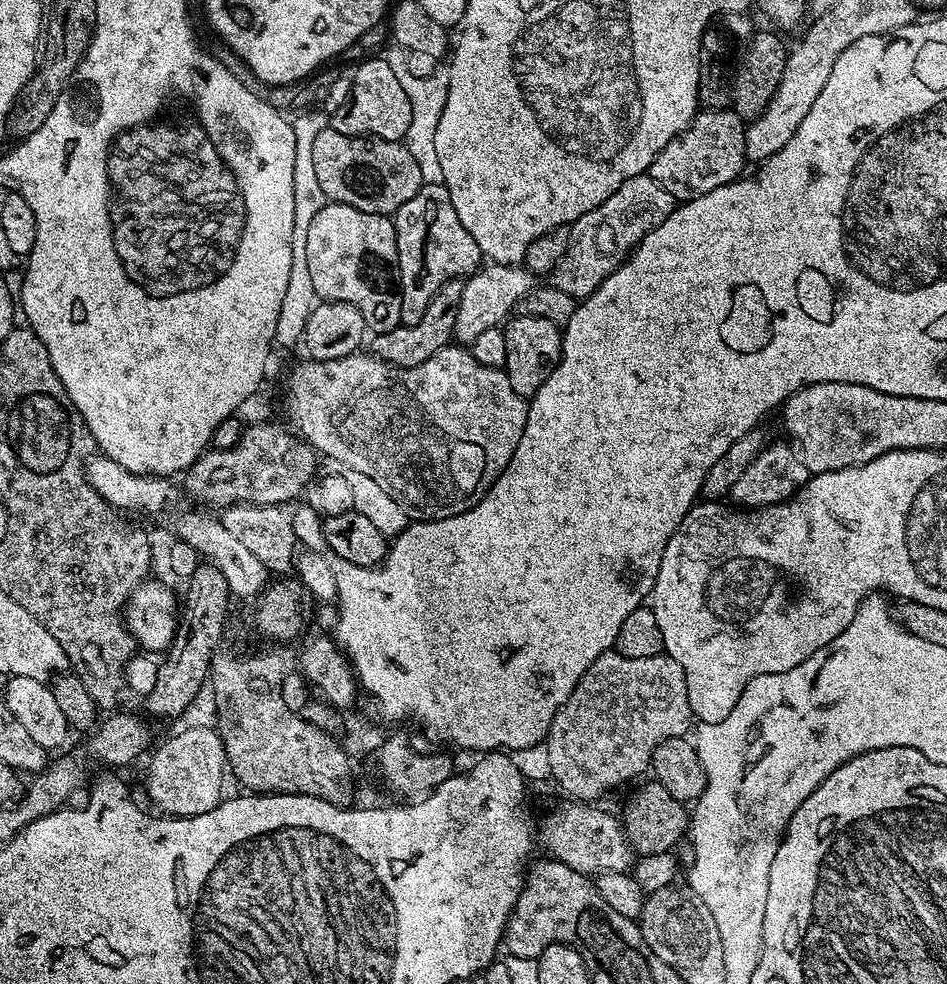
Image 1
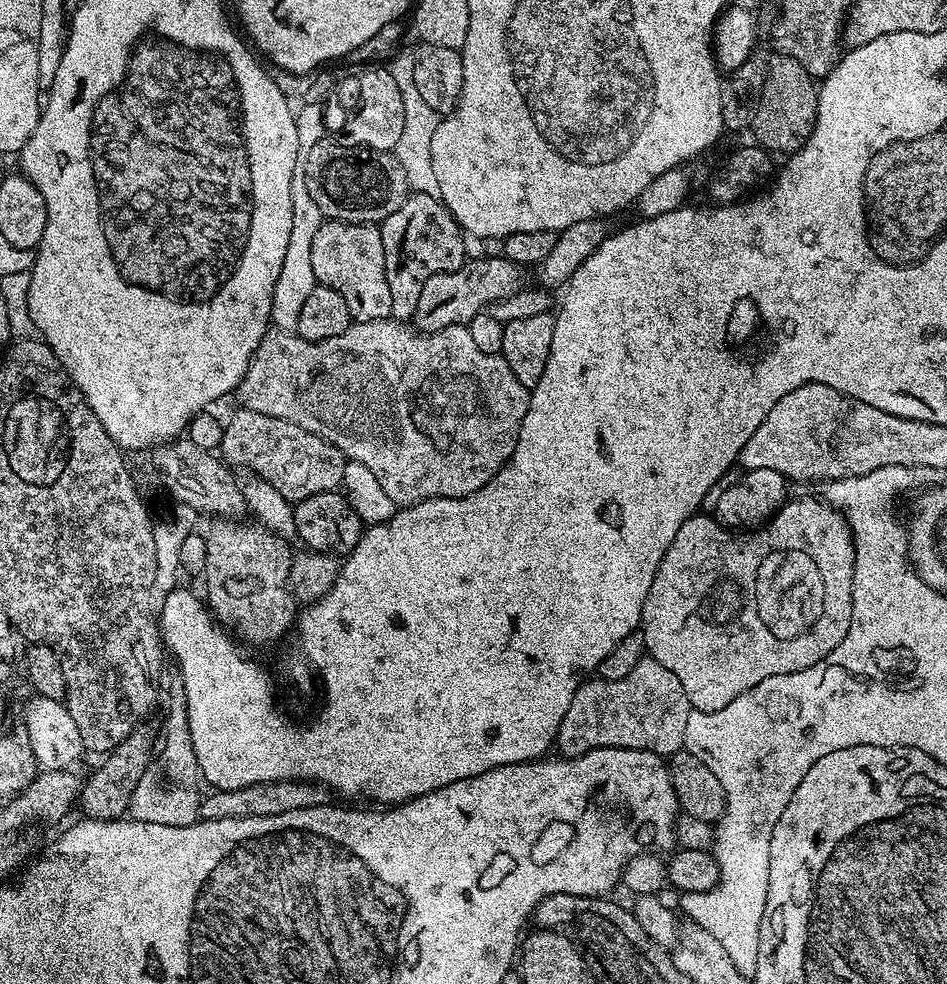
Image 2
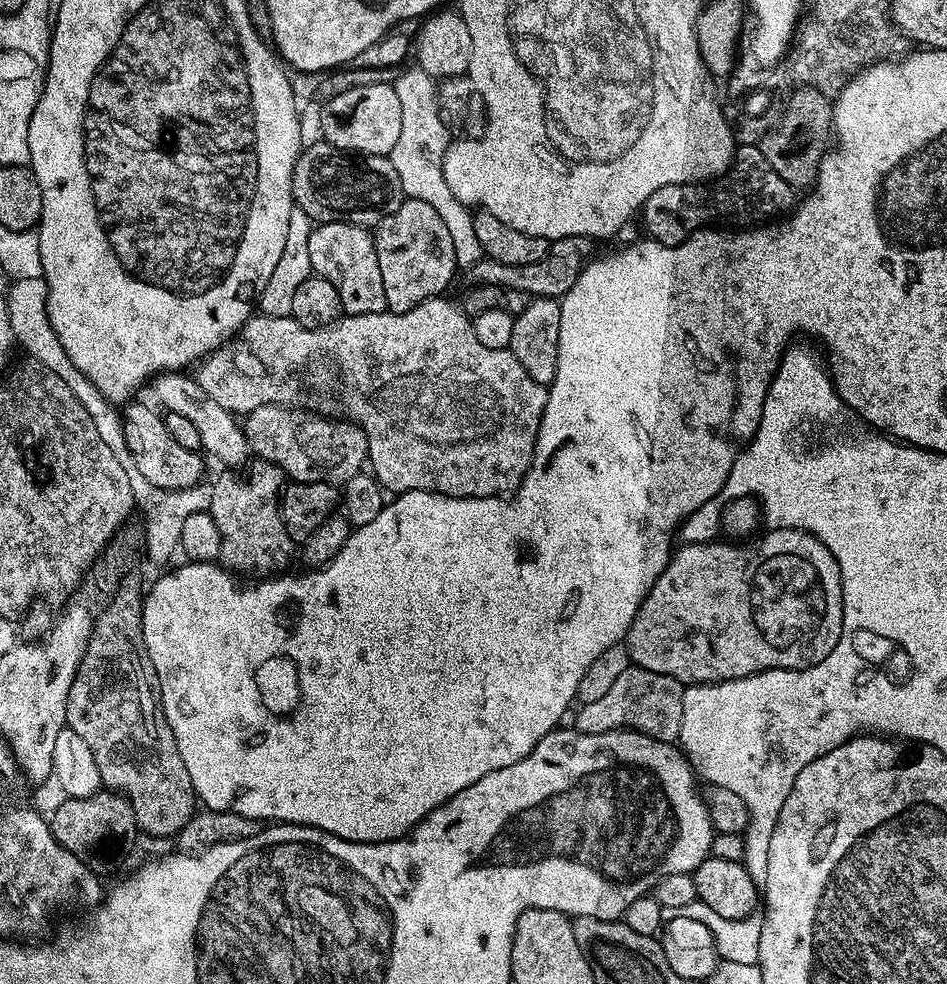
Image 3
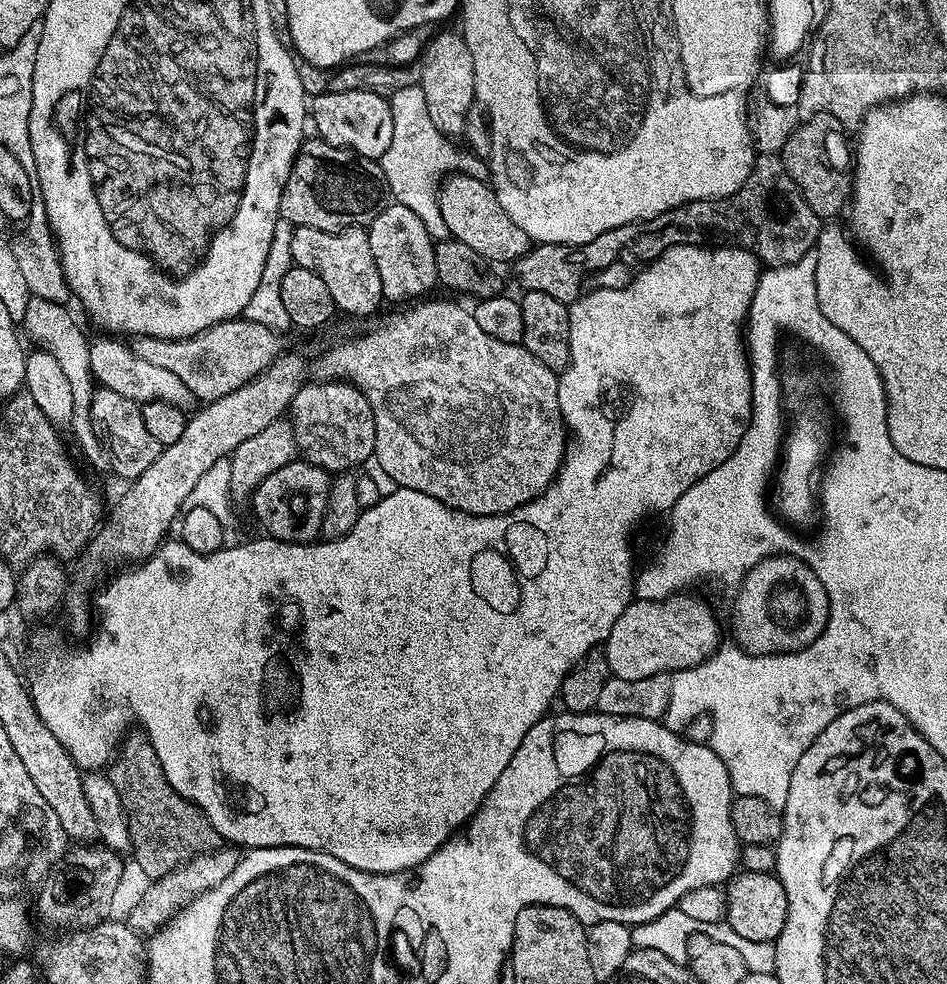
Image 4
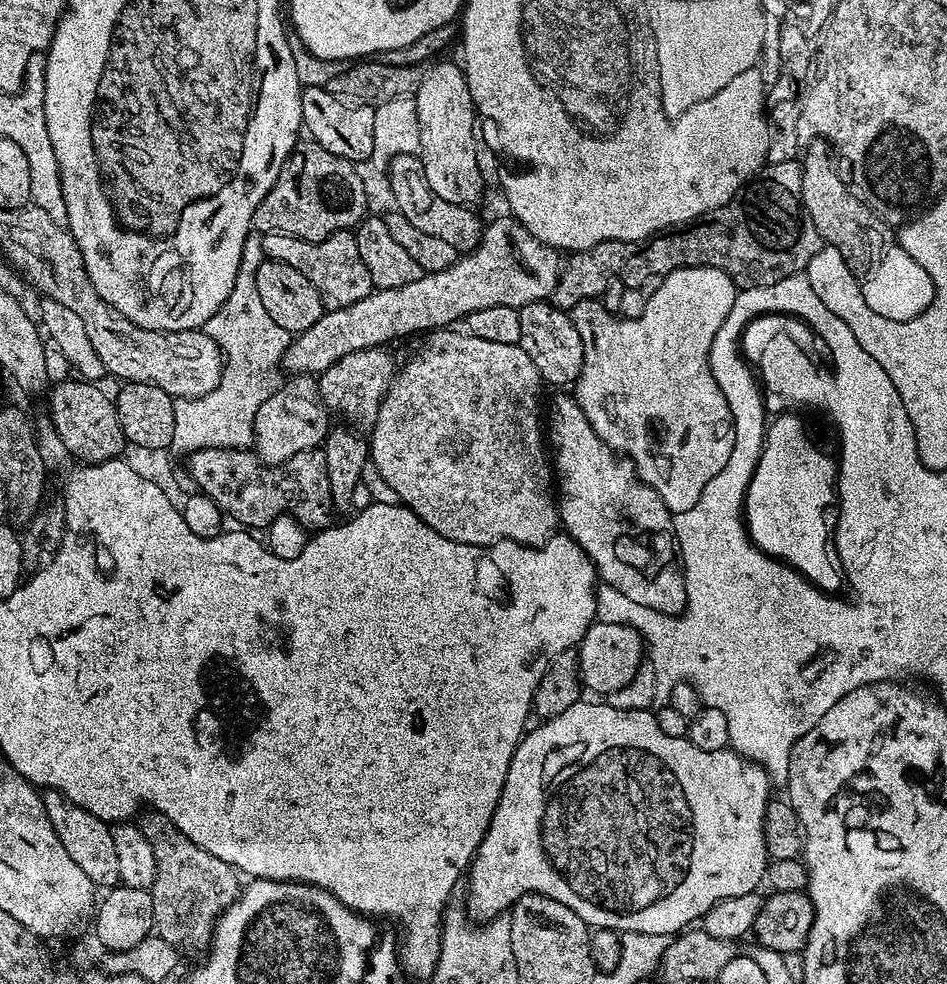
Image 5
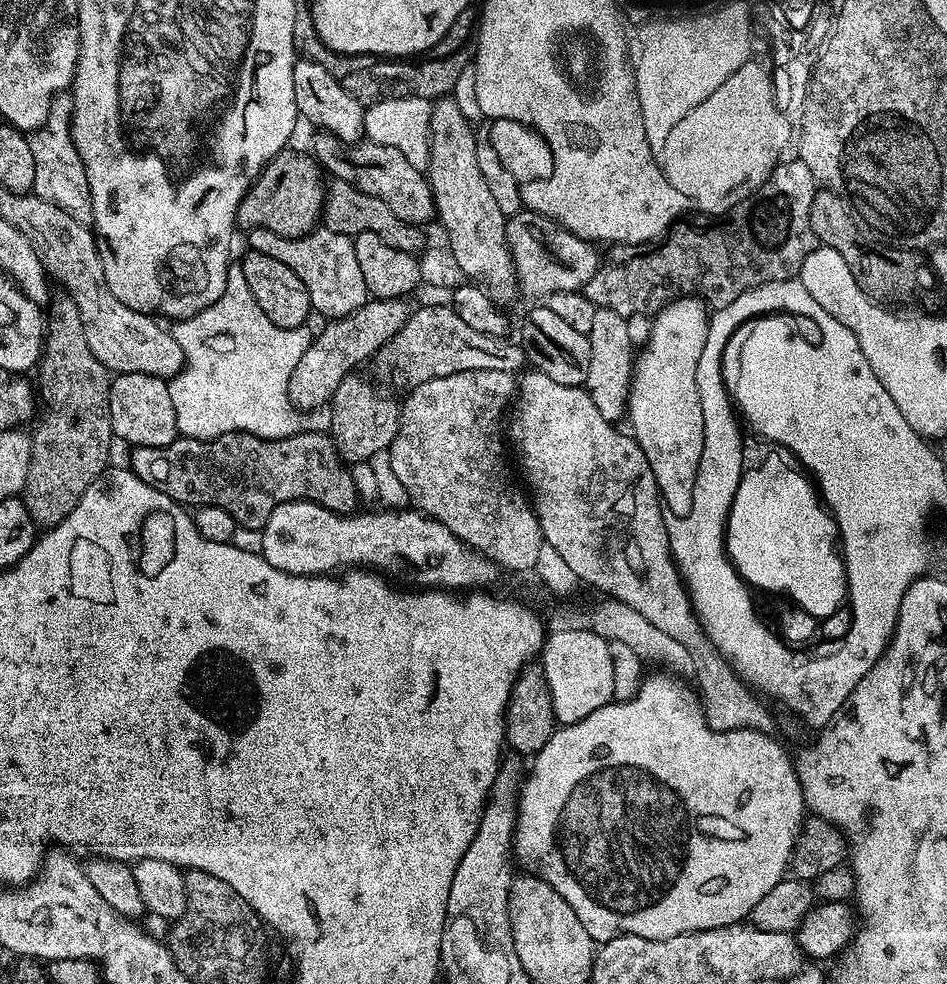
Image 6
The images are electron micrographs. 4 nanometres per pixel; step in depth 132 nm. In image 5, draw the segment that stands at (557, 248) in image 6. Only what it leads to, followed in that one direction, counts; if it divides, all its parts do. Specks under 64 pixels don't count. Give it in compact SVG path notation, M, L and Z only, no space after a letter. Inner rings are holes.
M503 214L492 225L485 227L480 233L480 244L470 253L461 255L446 270L437 272L425 272L418 282L410 282L407 286L394 286L393 288L378 288L366 298L358 298L358 302L350 302L350 306L333 308L325 311L323 316L310 326L310 330L299 333L289 343L282 361L283 371L298 376L316 376L324 372L338 358L346 358L346 354L354 354L354 350L366 350L391 345L391 340L400 340L403 336L412 336L415 332L427 334L433 330L444 330L455 320L463 321L474 310L486 310L486 306L510 306L521 308L527 304L533 304L539 300L547 301L552 291L560 281L560 269L562 256L555 248L548 247L526 226L516 221L515 216Z

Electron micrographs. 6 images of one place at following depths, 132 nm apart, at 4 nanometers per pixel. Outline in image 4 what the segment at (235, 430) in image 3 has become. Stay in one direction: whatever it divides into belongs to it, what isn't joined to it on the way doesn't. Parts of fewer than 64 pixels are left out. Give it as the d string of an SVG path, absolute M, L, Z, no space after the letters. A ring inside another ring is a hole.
M101 336L92 340L88 347L91 372L93 379L103 388L114 390L114 394L122 394L122 398L130 398L137 404L143 406L152 400L170 402L175 408L191 409L194 404L194 397L186 385L180 381L170 370L162 366L153 366L151 362L145 362L132 353L131 347L124 345L119 339L108 336Z

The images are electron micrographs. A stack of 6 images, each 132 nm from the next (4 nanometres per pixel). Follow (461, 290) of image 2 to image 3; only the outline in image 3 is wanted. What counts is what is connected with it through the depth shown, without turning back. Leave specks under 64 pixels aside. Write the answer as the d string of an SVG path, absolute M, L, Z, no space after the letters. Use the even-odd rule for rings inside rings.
M587 236L558 238L549 243L546 258L542 258L539 262L533 262L531 266L506 266L506 262L494 262L485 258L479 260L471 268L471 283L476 286L482 284L510 286L513 290L522 290L529 298L541 296L559 298L568 293L570 286L574 286L578 274L582 274L585 264L593 259L592 244L593 241Z

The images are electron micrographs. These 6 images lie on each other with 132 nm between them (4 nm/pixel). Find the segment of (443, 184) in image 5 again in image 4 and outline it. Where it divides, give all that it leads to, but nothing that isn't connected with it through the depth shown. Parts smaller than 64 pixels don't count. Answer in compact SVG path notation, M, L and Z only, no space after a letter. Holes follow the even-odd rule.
M440 30L426 46L418 63L422 66L418 87L422 90L422 94L426 94L426 110L430 114L430 122L434 122L434 126L445 138L463 137L464 127L471 113L468 111L471 110L472 104L474 108L476 100L474 58L470 46L466 46L459 31Z

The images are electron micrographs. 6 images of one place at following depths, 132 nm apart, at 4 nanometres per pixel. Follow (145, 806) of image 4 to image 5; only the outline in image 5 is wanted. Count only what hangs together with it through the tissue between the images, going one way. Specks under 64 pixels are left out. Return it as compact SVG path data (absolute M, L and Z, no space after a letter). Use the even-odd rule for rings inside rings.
M151 810L145 813L144 817L139 817L138 827L154 850L156 877L150 891L155 935L181 953L203 953L212 942L217 920L240 896L241 877L231 864L222 862L222 858L214 858L214 854L202 850L202 846L194 846L194 842L190 842L190 838L178 831L165 816Z

